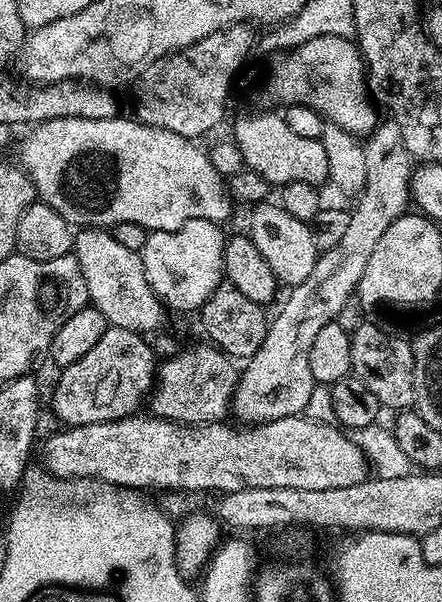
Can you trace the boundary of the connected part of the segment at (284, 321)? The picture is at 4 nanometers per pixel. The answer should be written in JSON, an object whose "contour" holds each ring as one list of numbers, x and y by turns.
{"contour":[[385,119,385,123,384,120,377,122,375,129,363,140,366,181,364,190,355,200,356,207,351,208,350,226,345,235,334,249,319,252,306,281,287,292,288,300,276,316,271,316,262,349,247,359,239,372,236,391,232,394,231,414,237,415,241,424,269,423,307,412,310,397,318,387,310,373,310,345,314,345,314,333,318,333,322,325,341,318,348,298,357,294,374,245,378,245,382,233,394,225,397,217,409,210,414,160,406,149,406,141,402,141,402,129,398,129,395,119]]}

